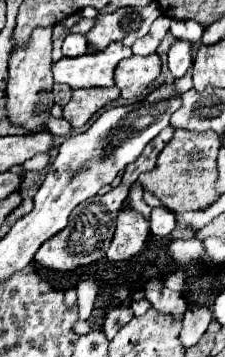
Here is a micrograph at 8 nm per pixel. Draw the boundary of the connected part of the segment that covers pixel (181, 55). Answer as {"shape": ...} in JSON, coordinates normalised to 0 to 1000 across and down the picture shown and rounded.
{"shape":[[[778,112],[760,140],[751,140],[751,168],[742,185],[760,196],[760,207],[778,218],[813,218],[822,202],[849,190],[858,179],[858,157],[849,157],[849,118],[840,112]]]}

